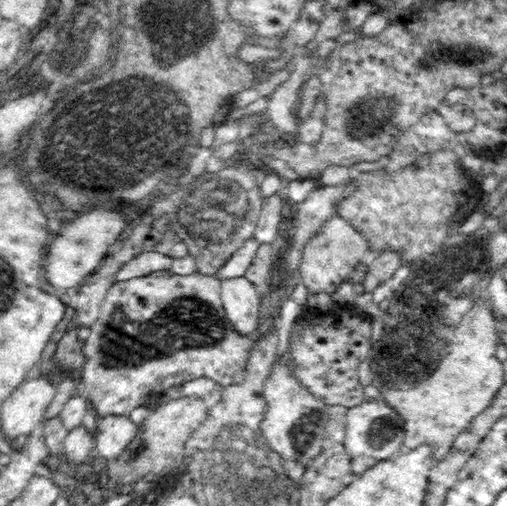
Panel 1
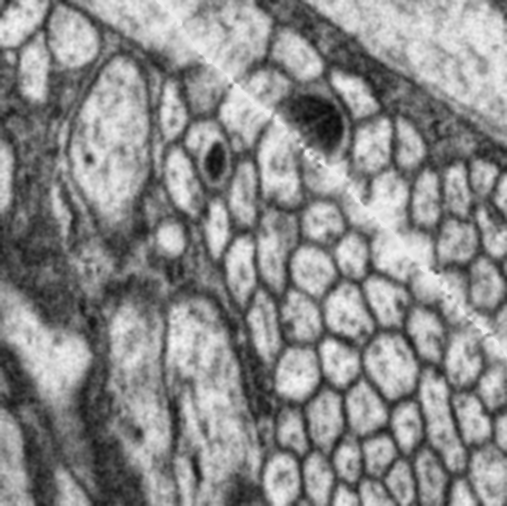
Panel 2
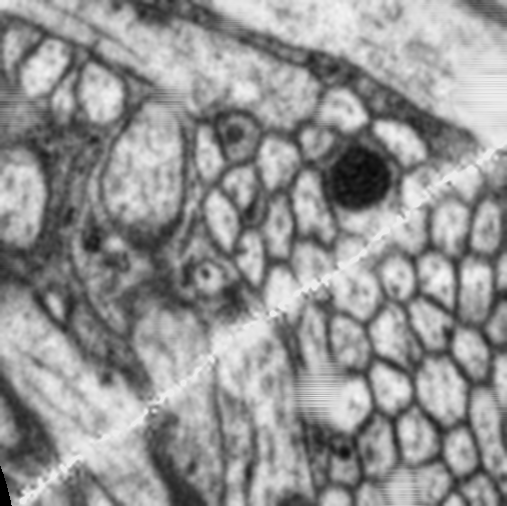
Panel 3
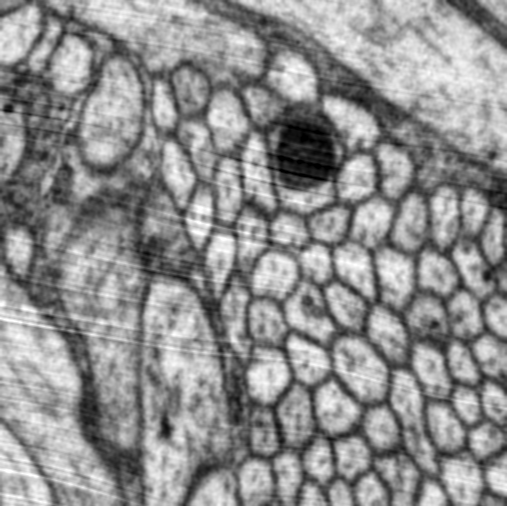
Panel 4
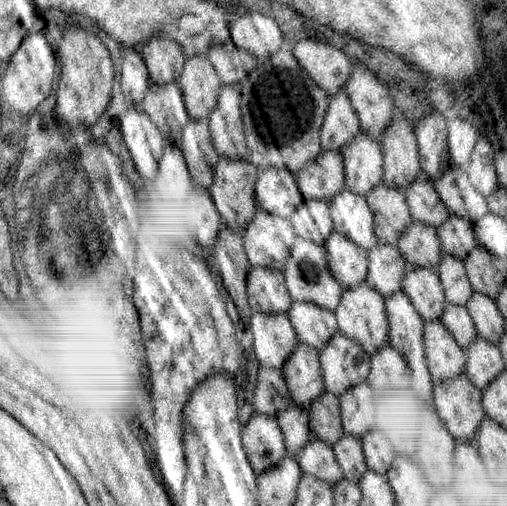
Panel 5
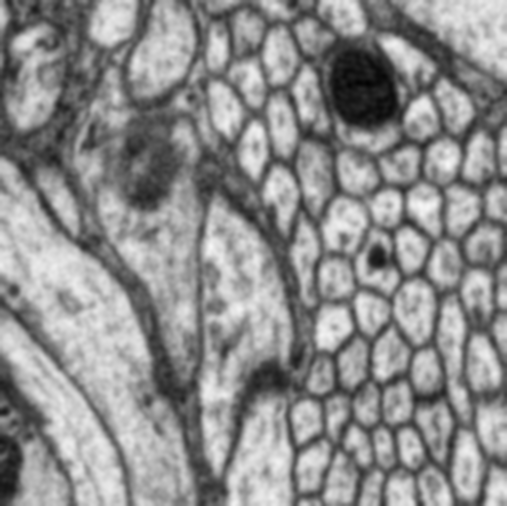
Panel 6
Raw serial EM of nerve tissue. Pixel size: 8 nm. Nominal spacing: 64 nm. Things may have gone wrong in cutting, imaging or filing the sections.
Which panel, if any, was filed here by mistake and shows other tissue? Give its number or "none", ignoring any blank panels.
1

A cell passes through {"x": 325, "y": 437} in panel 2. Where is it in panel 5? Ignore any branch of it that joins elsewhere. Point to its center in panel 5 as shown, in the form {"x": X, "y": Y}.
{"x": 302, "y": 376}

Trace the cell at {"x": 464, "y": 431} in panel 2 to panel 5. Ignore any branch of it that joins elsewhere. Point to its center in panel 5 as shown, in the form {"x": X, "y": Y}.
{"x": 445, "y": 359}

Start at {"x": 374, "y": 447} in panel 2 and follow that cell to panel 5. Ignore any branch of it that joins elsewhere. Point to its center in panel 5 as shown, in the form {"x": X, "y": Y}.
{"x": 358, "y": 407}

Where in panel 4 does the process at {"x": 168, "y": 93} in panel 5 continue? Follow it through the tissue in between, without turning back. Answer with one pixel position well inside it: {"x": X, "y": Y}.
{"x": 194, "y": 136}

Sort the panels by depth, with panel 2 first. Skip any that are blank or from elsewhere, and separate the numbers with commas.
2, 3, 4, 6, 5

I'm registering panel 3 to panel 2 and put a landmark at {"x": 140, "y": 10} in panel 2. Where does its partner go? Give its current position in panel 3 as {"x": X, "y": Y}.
{"x": 165, "y": 66}

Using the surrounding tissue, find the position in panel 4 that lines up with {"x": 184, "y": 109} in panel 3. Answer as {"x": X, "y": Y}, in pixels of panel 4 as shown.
{"x": 143, "y": 72}

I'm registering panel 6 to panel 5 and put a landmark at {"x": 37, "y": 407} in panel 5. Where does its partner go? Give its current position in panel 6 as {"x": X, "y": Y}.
{"x": 80, "y": 346}

